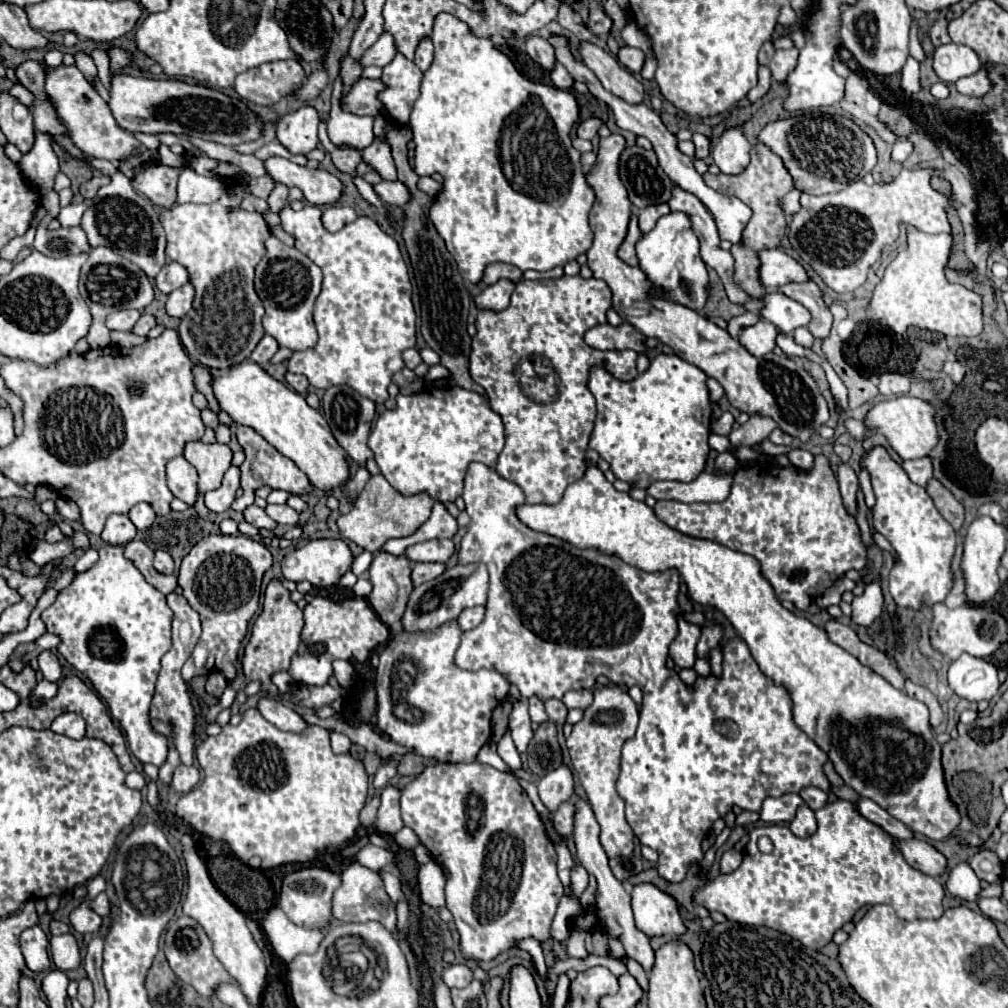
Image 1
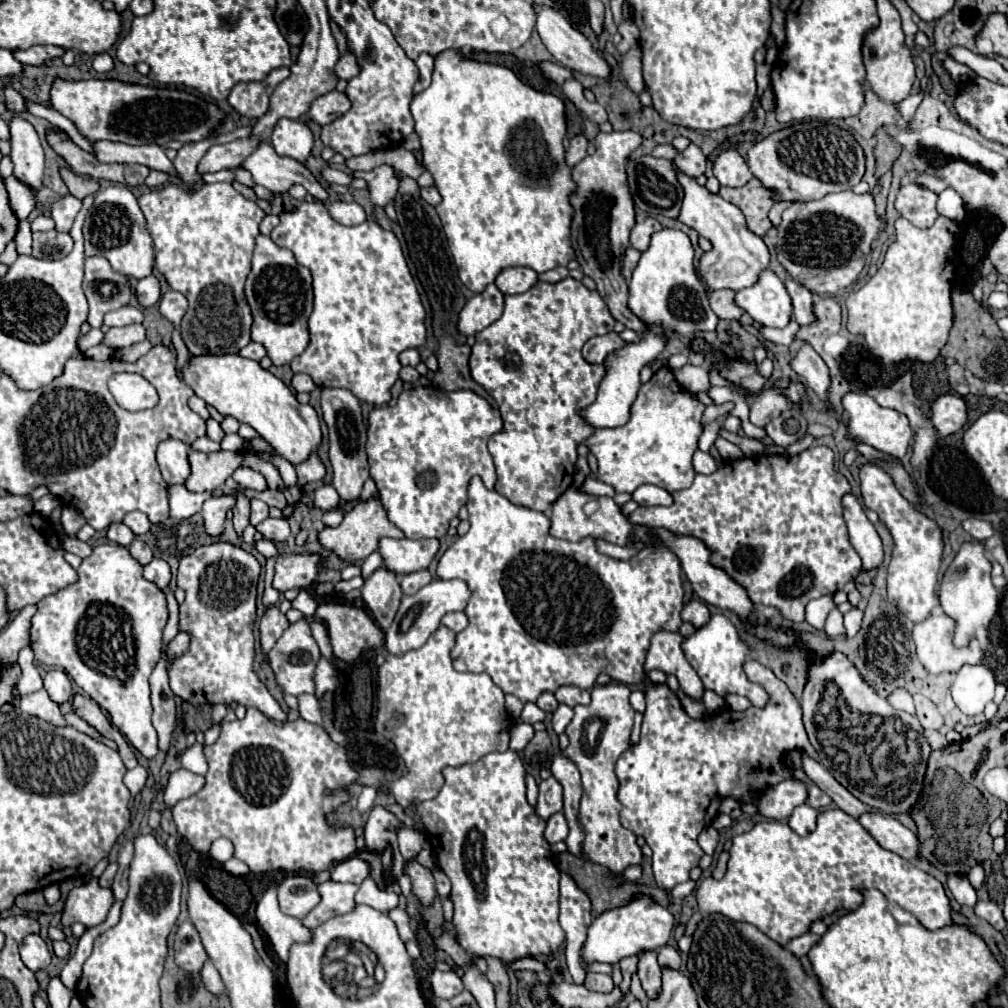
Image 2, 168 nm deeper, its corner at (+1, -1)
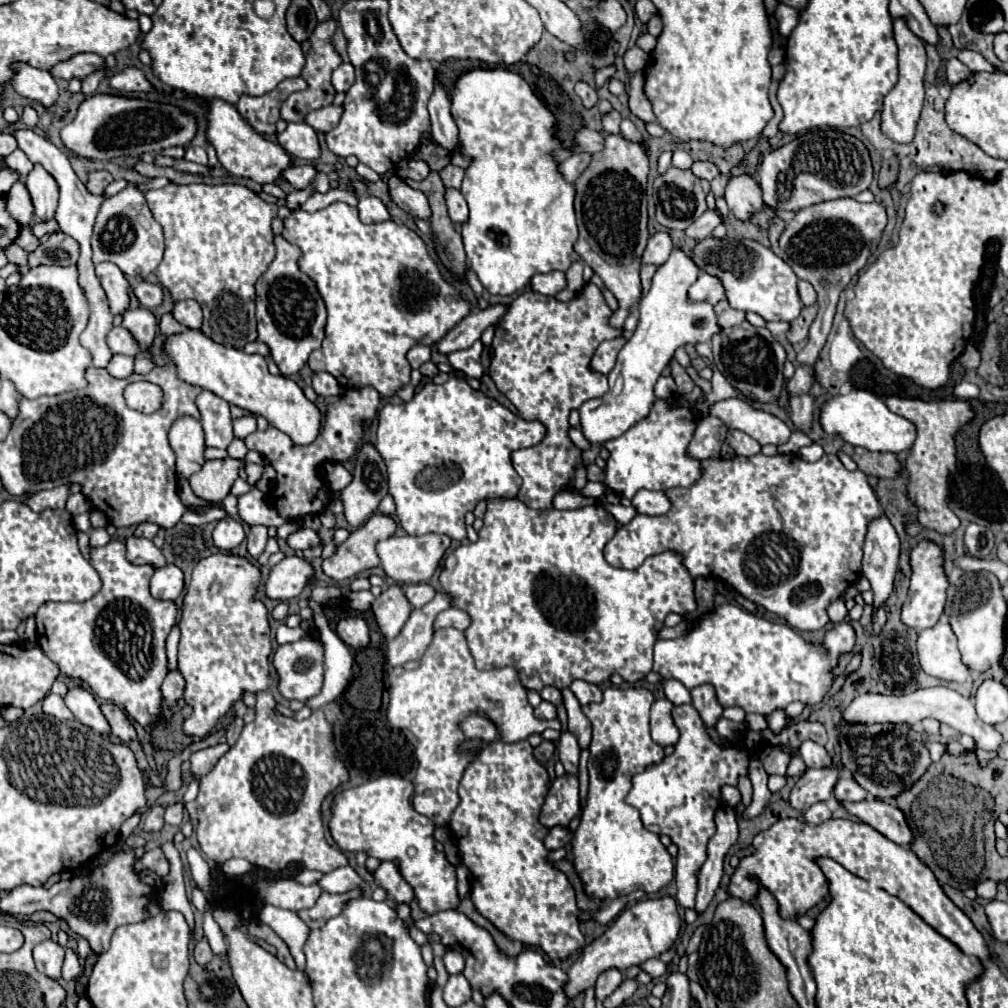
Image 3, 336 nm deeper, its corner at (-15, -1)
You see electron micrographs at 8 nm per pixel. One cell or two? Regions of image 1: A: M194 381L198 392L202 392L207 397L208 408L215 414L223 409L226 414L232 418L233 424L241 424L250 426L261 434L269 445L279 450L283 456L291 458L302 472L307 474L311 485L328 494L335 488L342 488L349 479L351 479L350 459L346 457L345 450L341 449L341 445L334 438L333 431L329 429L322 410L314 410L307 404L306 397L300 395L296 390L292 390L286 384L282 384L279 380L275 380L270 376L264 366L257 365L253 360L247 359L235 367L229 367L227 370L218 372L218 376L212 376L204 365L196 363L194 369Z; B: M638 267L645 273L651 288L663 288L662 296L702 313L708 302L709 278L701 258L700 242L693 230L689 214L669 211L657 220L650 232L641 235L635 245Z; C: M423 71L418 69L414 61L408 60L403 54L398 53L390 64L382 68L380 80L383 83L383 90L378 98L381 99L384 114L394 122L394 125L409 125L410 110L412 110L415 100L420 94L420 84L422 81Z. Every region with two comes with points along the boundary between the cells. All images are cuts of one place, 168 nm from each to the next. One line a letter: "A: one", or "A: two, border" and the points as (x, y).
A: two, border (214, 377), (211, 381), (211, 386), (220, 408)
B: one
C: one

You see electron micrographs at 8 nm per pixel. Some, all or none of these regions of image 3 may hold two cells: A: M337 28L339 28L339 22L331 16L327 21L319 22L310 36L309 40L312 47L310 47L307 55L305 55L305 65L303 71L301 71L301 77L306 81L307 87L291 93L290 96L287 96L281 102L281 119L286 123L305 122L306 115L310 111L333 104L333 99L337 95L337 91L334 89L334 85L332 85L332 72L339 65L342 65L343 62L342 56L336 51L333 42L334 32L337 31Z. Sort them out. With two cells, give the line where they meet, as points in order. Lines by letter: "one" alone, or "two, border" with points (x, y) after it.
A: one

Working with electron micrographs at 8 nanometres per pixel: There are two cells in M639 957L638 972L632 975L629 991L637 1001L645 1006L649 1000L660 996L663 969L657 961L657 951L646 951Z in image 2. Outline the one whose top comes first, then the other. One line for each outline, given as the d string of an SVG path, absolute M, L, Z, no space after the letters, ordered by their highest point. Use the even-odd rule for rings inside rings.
M646 951L639 956L637 974L648 1000L656 999L661 992L661 978L663 969L657 961L657 951Z
M638 974L632 975L632 983L630 984L630 992L636 998L637 1001L640 1001L642 1005L646 1005L649 1002L648 997L646 996L646 992L644 988L642 988L642 984L640 982L640 978L638 978Z

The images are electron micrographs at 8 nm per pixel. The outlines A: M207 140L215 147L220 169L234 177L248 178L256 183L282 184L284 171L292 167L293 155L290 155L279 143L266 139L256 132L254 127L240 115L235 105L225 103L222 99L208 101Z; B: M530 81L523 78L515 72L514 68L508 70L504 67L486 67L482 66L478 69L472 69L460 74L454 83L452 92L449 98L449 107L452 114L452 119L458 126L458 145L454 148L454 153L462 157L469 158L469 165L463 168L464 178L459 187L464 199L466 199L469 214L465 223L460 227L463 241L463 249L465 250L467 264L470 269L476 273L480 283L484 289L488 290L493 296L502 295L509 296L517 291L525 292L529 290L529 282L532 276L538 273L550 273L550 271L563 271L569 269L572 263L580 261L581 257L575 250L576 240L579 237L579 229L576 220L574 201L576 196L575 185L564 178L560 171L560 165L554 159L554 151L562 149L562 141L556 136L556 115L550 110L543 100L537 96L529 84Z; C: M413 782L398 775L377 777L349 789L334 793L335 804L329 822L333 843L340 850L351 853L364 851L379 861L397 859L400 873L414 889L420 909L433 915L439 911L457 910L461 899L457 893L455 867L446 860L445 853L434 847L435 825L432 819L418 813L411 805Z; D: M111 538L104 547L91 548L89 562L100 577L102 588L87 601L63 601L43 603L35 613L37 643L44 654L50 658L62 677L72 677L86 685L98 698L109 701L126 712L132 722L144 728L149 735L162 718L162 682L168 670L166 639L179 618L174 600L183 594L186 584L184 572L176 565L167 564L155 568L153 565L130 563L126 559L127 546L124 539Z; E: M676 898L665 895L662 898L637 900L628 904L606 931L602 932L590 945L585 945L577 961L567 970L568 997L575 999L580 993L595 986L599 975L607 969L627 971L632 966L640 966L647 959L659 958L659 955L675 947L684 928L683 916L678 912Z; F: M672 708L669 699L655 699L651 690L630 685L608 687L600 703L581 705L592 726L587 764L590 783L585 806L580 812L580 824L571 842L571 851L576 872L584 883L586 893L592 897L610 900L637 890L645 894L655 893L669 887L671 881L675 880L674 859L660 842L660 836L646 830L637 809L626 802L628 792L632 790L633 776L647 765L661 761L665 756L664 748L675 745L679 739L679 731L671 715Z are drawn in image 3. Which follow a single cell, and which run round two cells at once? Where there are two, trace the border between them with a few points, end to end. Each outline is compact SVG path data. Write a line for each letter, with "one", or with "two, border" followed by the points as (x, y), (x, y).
A: one
B: one
C: one
D: two, border (156, 568), (149, 580), (149, 592), (156, 598), (171, 599), (173, 601)
E: one
F: two, border (655, 699), (648, 711), (649, 733), (651, 738), (663, 748)

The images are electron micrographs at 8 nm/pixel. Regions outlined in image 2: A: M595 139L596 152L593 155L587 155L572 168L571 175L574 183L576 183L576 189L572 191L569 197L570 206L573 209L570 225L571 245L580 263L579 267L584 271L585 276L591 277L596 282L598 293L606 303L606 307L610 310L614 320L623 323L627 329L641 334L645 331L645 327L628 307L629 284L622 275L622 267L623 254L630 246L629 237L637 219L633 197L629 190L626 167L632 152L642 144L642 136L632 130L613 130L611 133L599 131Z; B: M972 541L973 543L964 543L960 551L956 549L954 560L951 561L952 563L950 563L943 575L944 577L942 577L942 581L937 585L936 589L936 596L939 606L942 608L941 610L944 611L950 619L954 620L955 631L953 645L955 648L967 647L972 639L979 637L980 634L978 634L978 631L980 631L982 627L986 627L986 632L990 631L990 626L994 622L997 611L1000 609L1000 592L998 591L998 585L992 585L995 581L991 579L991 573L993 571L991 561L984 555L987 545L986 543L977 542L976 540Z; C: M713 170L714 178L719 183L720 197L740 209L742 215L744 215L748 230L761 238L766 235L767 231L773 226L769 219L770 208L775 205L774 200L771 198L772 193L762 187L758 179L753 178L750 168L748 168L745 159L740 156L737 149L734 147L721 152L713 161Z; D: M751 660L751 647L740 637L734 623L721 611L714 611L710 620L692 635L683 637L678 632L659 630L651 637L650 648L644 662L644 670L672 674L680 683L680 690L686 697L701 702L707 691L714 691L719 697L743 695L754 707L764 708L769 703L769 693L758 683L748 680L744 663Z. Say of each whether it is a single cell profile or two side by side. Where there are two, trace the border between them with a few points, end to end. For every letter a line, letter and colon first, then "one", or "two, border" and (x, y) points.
A: one
B: one
C: two, border (752, 177), (742, 186), (721, 186), (719, 188)
D: two, border (684, 637), (680, 643), (680, 649), (705, 689)

